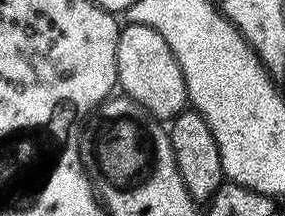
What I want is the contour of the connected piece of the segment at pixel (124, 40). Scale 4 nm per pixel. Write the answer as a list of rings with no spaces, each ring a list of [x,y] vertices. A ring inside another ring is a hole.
[[[125,23],[117,36],[117,82],[120,90],[134,99],[145,111],[158,121],[172,121],[189,103],[189,94],[185,88],[185,78],[181,72],[175,53],[171,53],[171,45],[163,41],[163,33],[151,29],[142,23]]]

